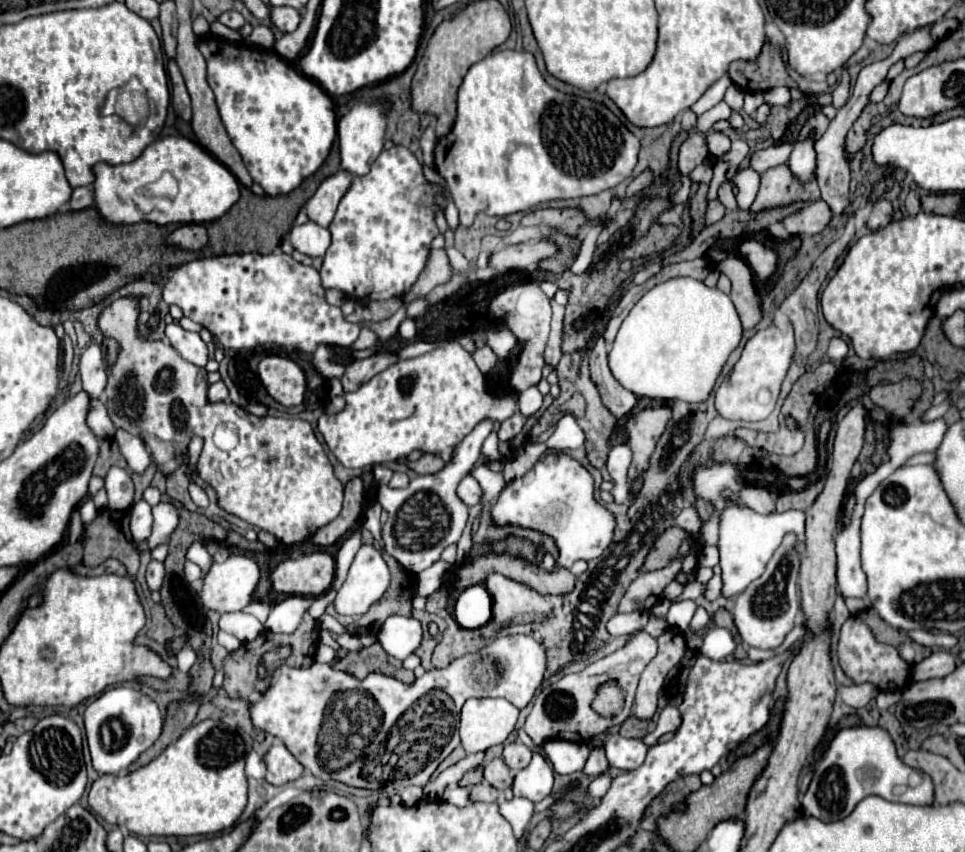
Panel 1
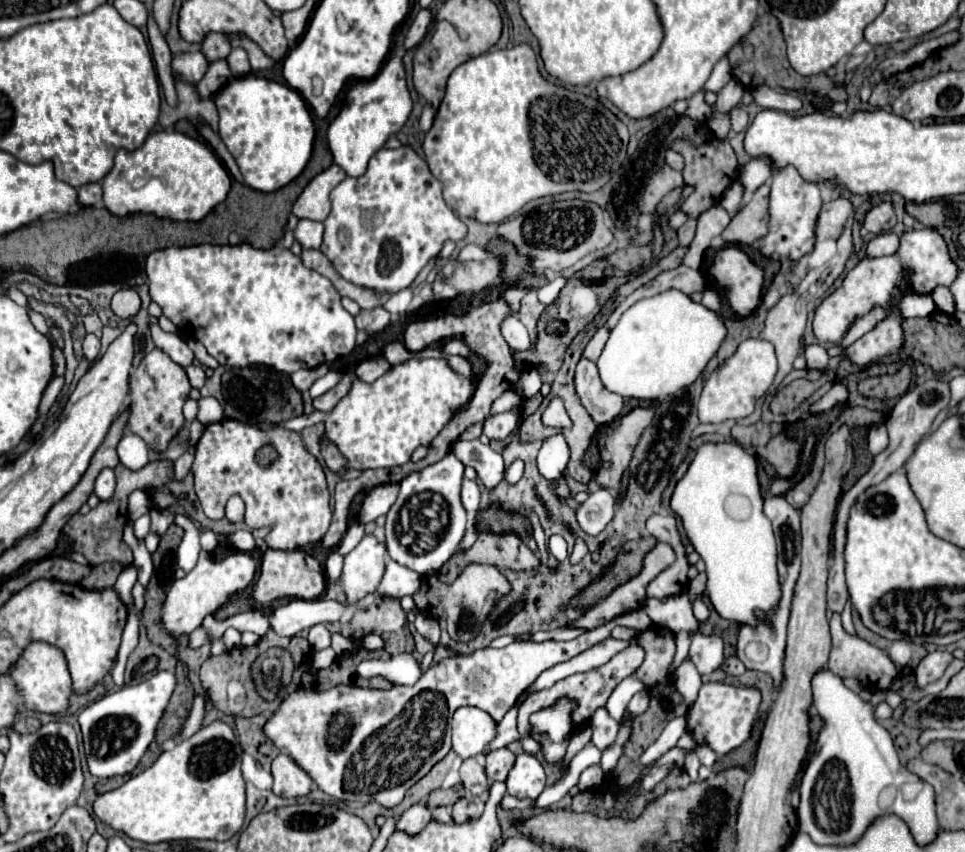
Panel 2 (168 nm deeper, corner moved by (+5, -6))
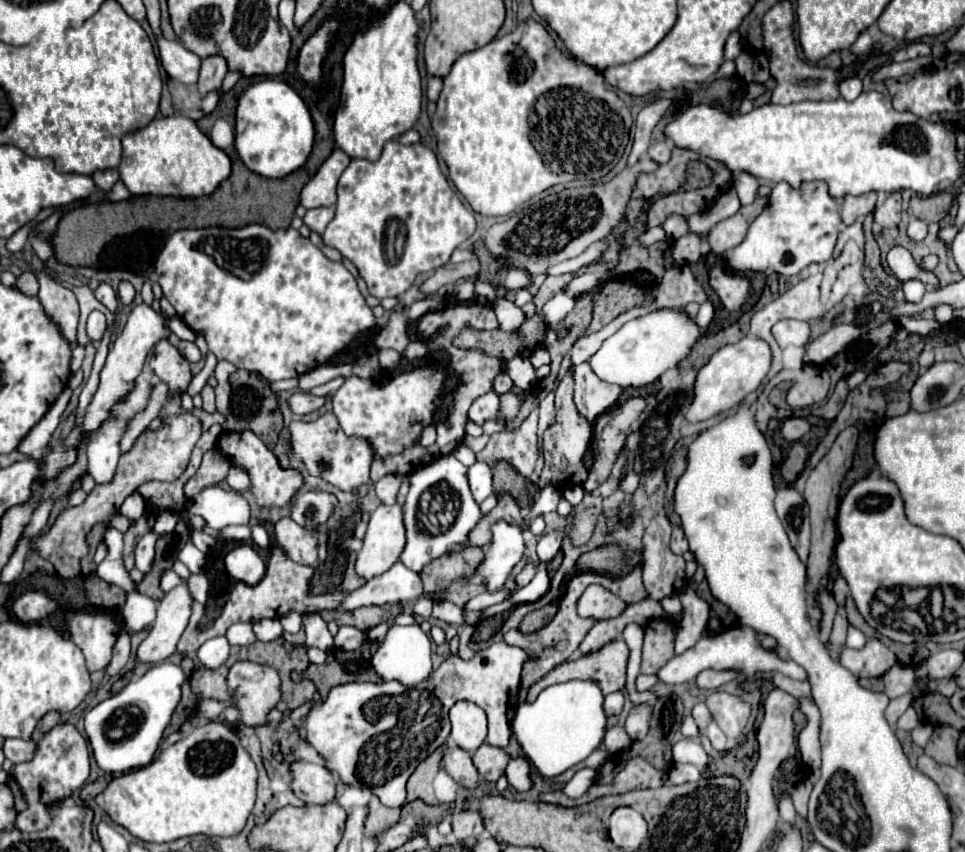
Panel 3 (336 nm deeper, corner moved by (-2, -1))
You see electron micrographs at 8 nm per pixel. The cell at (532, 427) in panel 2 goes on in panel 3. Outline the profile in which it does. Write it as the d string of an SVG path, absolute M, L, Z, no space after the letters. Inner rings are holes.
M568 373L556 389L556 423L544 433L546 465L538 479L540 491L546 485L550 485L550 483L554 485L558 481L562 481L562 487L572 485L572 481L584 483L584 479L588 477L588 471L584 469L582 457L590 445L590 437L592 437L592 425L586 419L580 419L580 415L576 415L576 407L572 403L572 373Z

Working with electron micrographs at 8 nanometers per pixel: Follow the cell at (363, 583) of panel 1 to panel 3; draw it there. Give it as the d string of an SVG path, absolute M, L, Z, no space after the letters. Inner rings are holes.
M400 503L378 505L370 513L370 523L368 523L368 531L364 537L364 547L358 551L358 559L356 559L356 573L362 575L364 579L372 579L376 575L382 575L398 561L400 553L404 551L404 545L406 545L406 529L404 529L402 505Z

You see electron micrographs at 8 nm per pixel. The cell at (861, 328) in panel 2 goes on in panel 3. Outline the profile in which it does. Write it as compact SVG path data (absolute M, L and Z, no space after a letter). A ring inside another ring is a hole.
M918 279L902 283L902 289L904 289L906 301L912 301L912 303L918 303L924 297L924 293L926 293L926 285L922 281L918 281Z

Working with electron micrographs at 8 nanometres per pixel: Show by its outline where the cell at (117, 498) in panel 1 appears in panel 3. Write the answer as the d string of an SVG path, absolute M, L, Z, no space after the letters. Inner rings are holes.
M144 367L138 373L138 377L134 381L134 387L130 389L130 393L126 397L122 397L116 405L112 405L108 409L108 417L92 433L92 437L88 441L88 447L86 447L86 455L88 455L88 473L94 477L96 483L108 483L108 481L112 481L112 475L116 473L116 463L118 463L118 457L120 457L120 441L122 441L122 435L124 435L128 423L140 411L146 409L148 399L150 399L150 393L152 393L152 387L154 387L154 373L152 373L150 367Z

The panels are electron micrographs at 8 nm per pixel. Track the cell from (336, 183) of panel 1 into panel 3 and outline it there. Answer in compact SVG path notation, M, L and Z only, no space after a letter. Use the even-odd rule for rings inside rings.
M334 149L330 157L320 165L316 175L304 185L300 193L300 203L306 209L332 207L336 203L336 185L342 171L348 167L350 157L342 149Z

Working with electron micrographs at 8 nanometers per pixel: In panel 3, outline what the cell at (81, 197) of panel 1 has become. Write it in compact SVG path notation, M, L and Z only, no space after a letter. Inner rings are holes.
M104 169L104 171L96 171L92 179L98 185L98 189L112 189L112 185L120 179L120 175L118 169Z

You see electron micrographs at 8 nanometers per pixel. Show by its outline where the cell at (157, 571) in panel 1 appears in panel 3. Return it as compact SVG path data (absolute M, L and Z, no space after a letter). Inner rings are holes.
M148 533L136 545L136 551L134 551L136 569L142 571L142 573L146 573L150 569L150 565L152 565L152 559L154 559L154 543L156 543L156 533Z

